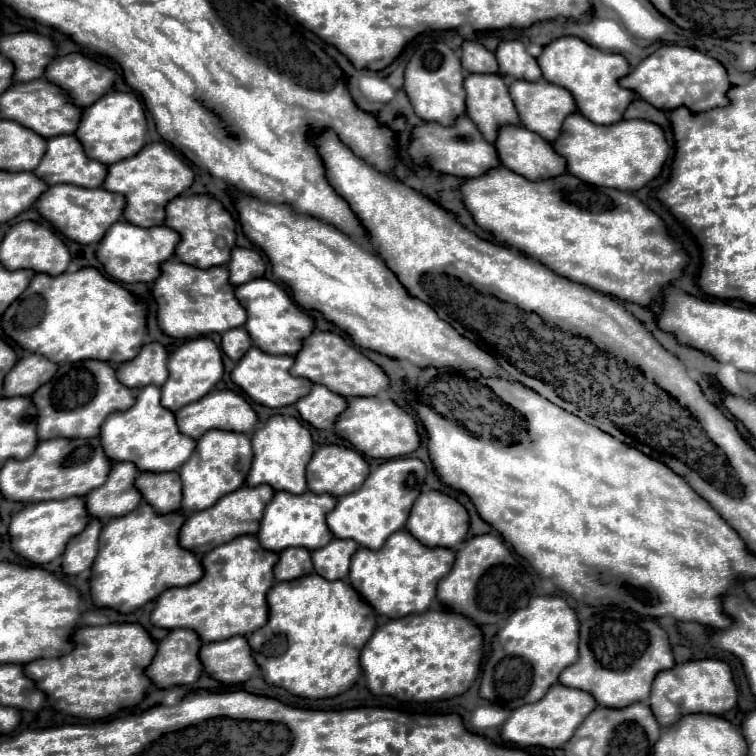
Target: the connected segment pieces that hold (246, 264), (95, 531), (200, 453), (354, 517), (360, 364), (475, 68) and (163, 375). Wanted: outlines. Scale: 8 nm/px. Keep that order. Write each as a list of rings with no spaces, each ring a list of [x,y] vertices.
[[[234,247],[232,253],[230,253],[230,261],[226,263],[226,269],[230,273],[228,281],[232,285],[242,285],[246,281],[252,281],[252,279],[262,277],[264,275],[264,269],[266,269],[266,261],[254,249]]]
[[[90,519],[86,529],[68,541],[62,555],[64,575],[78,575],[82,571],[88,571],[88,563],[92,563],[92,555],[96,555],[96,535],[100,535],[100,527],[102,523]]]
[[[206,431],[196,441],[192,457],[178,471],[182,481],[182,509],[186,513],[202,511],[204,507],[212,507],[212,503],[216,503],[220,495],[228,495],[228,491],[236,491],[236,487],[242,487],[250,463],[252,463],[252,447],[250,439],[244,433]]]
[[[392,459],[378,465],[364,481],[364,485],[348,495],[342,495],[336,507],[326,515],[326,525],[336,539],[352,539],[360,547],[380,549],[384,541],[404,527],[412,499],[420,495],[426,479],[426,465],[420,459]]]
[[[312,331],[310,337],[302,339],[302,349],[294,355],[294,365],[290,367],[290,375],[304,377],[316,385],[324,385],[346,399],[378,395],[380,391],[388,389],[386,373],[376,363],[366,359],[342,335],[330,333],[330,331]]]
[[[476,41],[462,43],[462,67],[468,73],[498,73],[496,71],[496,57]]]
[[[148,343],[134,359],[116,367],[116,377],[128,389],[140,389],[146,385],[160,387],[164,379],[168,379],[166,359],[168,353],[160,343]]]

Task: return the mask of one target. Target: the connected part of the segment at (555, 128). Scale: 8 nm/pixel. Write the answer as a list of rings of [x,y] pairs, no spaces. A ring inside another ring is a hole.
[[[544,79],[540,81],[512,81],[508,85],[510,97],[516,105],[520,123],[524,127],[528,127],[530,131],[538,133],[542,139],[546,139],[548,143],[552,143],[552,139],[556,139],[556,135],[560,135],[560,123],[576,111],[574,99],[572,95],[568,95],[568,91],[564,91],[564,87],[556,87],[554,83],[548,83]]]

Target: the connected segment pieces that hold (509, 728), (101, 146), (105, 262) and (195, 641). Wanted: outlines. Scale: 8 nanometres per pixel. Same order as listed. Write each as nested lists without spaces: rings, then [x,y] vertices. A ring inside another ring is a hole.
[[[560,683],[552,685],[548,693],[536,701],[526,703],[512,711],[512,717],[508,717],[500,727],[500,739],[504,743],[514,743],[518,747],[544,747],[544,749],[562,749],[564,743],[574,735],[576,727],[586,719],[588,711],[596,709],[596,701],[592,695],[580,689],[570,689]]]
[[[108,91],[96,103],[92,103],[90,107],[84,107],[82,119],[78,123],[78,129],[74,131],[74,137],[80,141],[80,145],[84,147],[84,153],[90,159],[100,161],[104,165],[112,165],[132,155],[132,151],[140,151],[140,147],[144,147],[144,133],[146,133],[146,117],[138,97],[134,93]]]
[[[116,221],[100,239],[96,249],[96,259],[102,263],[104,271],[114,281],[152,283],[152,279],[156,279],[156,263],[164,263],[164,259],[170,259],[174,255],[174,247],[178,245],[178,241],[180,235],[166,225],[144,229],[128,221]]]
[[[172,629],[158,641],[158,651],[144,673],[156,687],[160,685],[160,689],[190,685],[202,675],[198,659],[200,645],[202,643],[194,631]]]

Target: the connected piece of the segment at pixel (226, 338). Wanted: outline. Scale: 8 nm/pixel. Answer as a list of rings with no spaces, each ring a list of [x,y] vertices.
[[[238,327],[238,329],[230,329],[222,335],[220,341],[220,349],[224,355],[228,355],[232,361],[240,359],[240,355],[244,355],[244,351],[248,351],[248,347],[252,347],[252,343],[248,343],[248,333]]]

